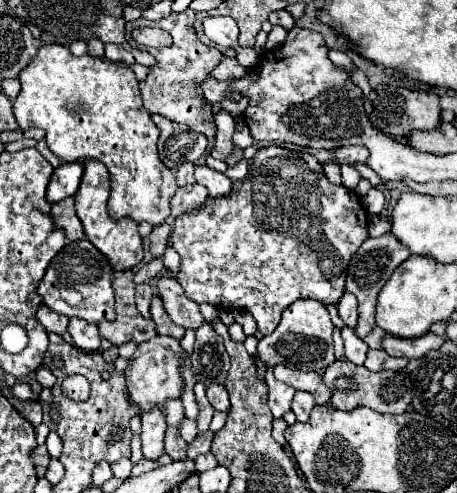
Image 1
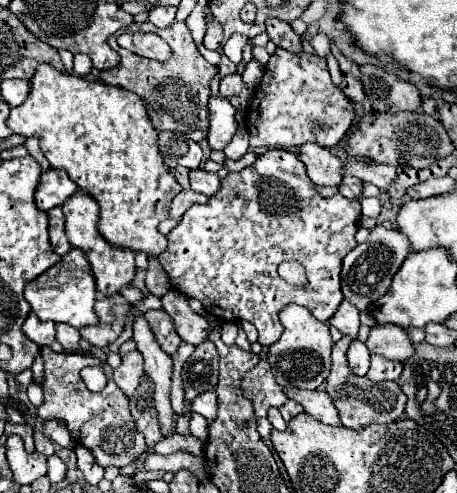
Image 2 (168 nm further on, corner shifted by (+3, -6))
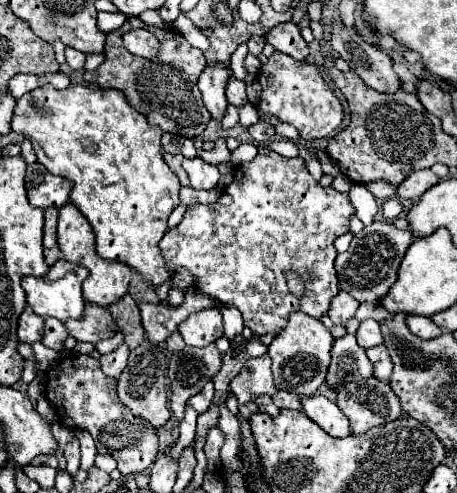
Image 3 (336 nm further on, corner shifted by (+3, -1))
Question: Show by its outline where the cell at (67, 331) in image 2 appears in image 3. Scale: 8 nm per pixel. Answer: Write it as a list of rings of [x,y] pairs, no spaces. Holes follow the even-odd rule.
[[[46,319],[44,321],[44,335],[42,335],[42,343],[54,351],[62,351],[64,347],[64,339],[68,337],[68,333],[64,331],[62,321],[58,319]]]

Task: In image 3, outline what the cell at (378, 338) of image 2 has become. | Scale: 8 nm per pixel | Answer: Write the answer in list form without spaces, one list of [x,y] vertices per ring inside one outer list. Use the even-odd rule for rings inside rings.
[[[364,319],[360,321],[360,327],[356,331],[356,339],[360,347],[374,347],[382,345],[382,335],[380,335],[380,323],[374,319]]]

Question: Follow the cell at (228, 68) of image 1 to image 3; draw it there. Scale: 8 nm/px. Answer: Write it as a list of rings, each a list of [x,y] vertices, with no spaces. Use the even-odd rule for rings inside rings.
[[[232,77],[228,81],[228,87],[226,87],[226,97],[228,97],[228,103],[232,103],[234,107],[242,107],[246,103],[246,85],[244,85],[244,81],[238,81],[236,77]]]

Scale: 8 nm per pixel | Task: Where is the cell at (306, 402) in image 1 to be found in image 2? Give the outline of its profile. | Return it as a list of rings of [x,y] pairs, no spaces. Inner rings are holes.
[[[288,400],[284,406],[280,406],[280,412],[282,412],[284,420],[286,420],[286,422],[290,422],[294,416],[298,416],[300,412],[304,412],[304,408],[302,408],[298,402],[294,402],[294,400]]]

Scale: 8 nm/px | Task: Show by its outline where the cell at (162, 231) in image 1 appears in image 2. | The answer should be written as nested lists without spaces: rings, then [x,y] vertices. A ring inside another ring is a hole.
[[[148,256],[148,270],[146,270],[146,286],[148,292],[154,296],[162,296],[166,290],[170,290],[170,282],[168,276],[164,272],[164,268],[160,266],[156,256]]]

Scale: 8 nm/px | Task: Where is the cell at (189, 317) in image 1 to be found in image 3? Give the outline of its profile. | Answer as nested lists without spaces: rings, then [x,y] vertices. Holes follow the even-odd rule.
[[[214,307],[208,311],[192,313],[184,323],[180,323],[178,331],[184,337],[186,345],[192,347],[206,347],[208,343],[218,341],[224,335],[220,309]]]

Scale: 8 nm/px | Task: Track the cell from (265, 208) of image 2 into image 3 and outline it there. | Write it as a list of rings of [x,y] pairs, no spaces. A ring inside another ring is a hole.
[[[258,147],[258,155],[256,155],[250,163],[236,167],[236,171],[234,171],[234,181],[226,187],[226,191],[222,193],[222,197],[218,199],[218,203],[216,203],[216,205],[192,205],[192,207],[188,207],[186,213],[184,213],[184,217],[182,217],[182,221],[180,221],[174,229],[168,229],[168,231],[166,231],[166,235],[162,237],[162,241],[158,243],[158,247],[160,247],[160,253],[162,253],[164,261],[166,261],[166,269],[168,269],[170,273],[174,273],[178,267],[186,267],[186,269],[194,275],[194,285],[196,285],[196,289],[202,291],[204,295],[210,295],[212,299],[216,299],[216,301],[222,303],[222,305],[224,305],[224,303],[232,303],[238,311],[242,311],[244,325],[250,327],[250,329],[254,331],[254,335],[268,335],[268,333],[278,335],[278,333],[282,331],[282,327],[286,327],[288,315],[290,315],[292,311],[300,311],[300,309],[302,309],[306,315],[316,317],[316,319],[320,319],[320,317],[328,311],[332,297],[338,293],[338,279],[336,279],[336,271],[334,271],[334,259],[336,259],[334,239],[338,239],[340,235],[348,233],[348,227],[350,227],[348,219],[350,219],[352,215],[354,215],[354,207],[352,207],[352,203],[350,203],[350,199],[348,199],[348,193],[338,193],[338,191],[334,191],[332,187],[328,187],[328,189],[320,187],[320,185],[314,181],[314,177],[308,173],[308,169],[306,169],[306,165],[304,165],[302,159],[298,159],[298,157],[296,157],[296,159],[288,159],[288,157],[282,157],[282,155],[274,153],[274,151],[270,151],[268,147]],[[290,269],[292,269],[294,273],[298,273],[300,279],[304,281],[304,295],[302,295],[302,297],[296,297],[296,295],[288,289],[286,273],[288,273]]]

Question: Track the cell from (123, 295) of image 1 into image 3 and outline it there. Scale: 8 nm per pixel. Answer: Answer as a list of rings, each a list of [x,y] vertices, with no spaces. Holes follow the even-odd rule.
[[[92,303],[86,305],[82,319],[68,319],[64,327],[68,335],[72,335],[76,341],[88,341],[88,343],[108,339],[116,333],[116,323],[110,317],[108,309],[96,307]]]

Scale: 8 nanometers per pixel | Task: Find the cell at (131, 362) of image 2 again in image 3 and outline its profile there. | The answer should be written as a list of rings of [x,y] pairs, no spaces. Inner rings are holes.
[[[120,345],[114,351],[100,357],[100,367],[108,377],[118,379],[120,373],[124,371],[124,367],[126,367],[126,361],[128,361],[128,347]]]

